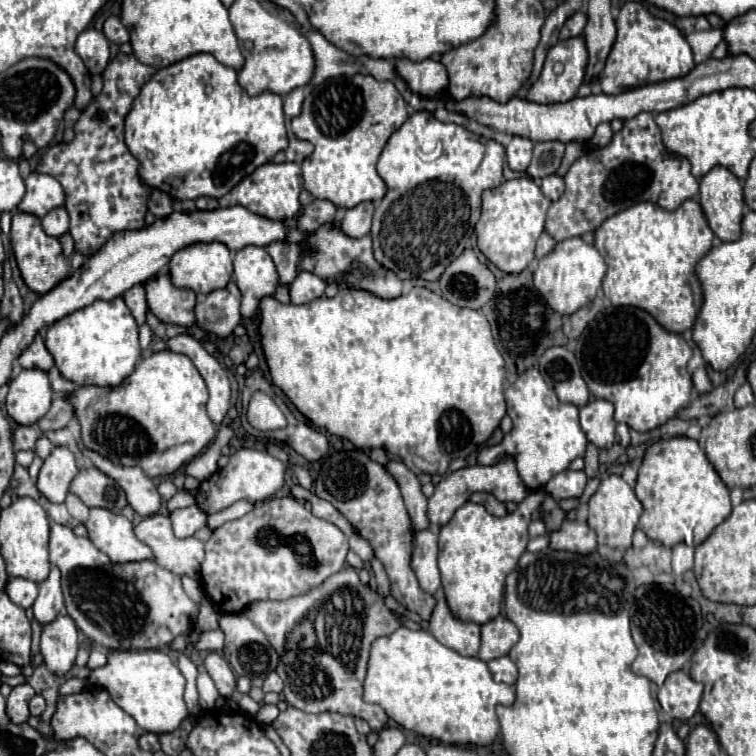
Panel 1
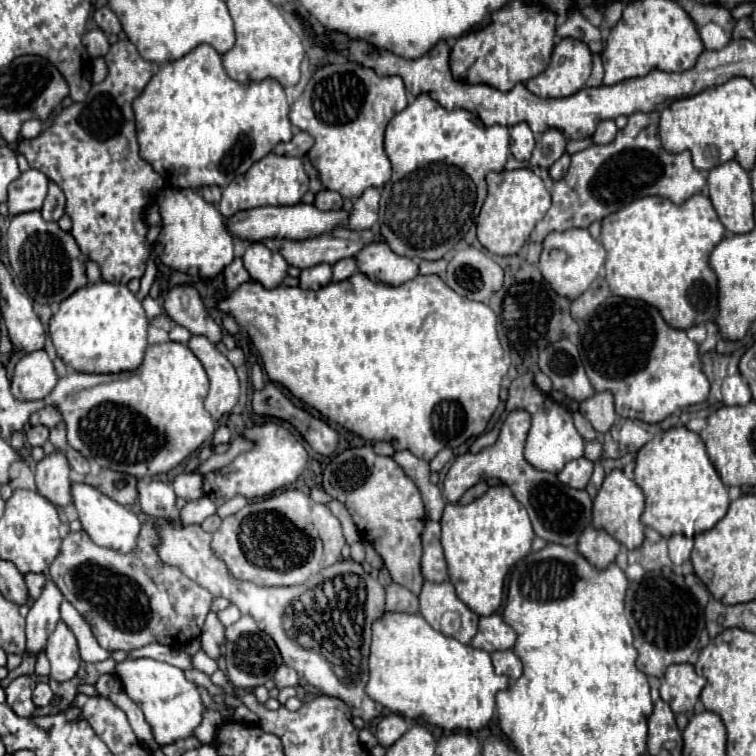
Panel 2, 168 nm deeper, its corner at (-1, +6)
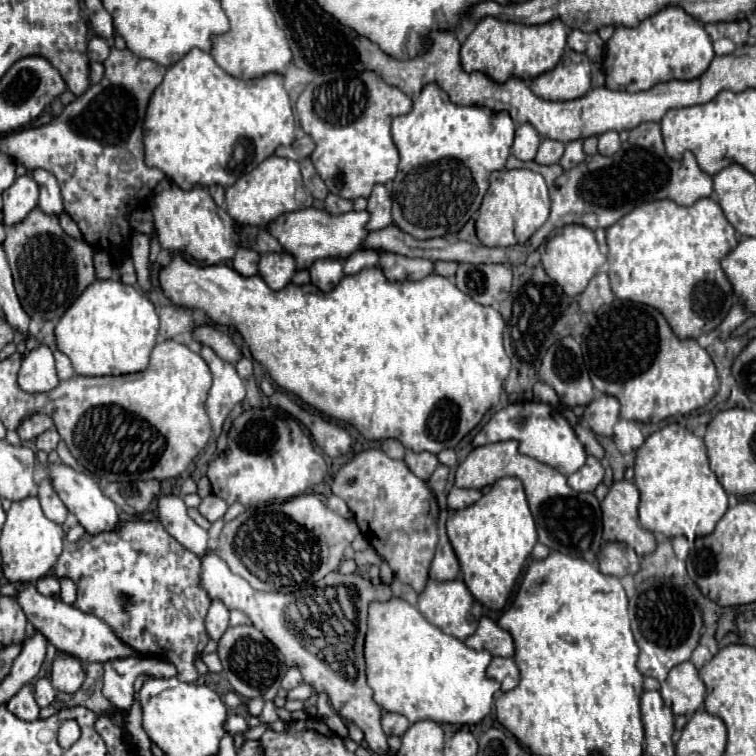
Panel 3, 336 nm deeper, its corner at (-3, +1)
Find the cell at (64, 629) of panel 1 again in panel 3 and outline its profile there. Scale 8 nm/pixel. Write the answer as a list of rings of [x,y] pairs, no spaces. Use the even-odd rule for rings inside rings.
[[[56,657],[50,671],[52,685],[64,693],[76,693],[82,687],[84,677],[86,673],[76,657]]]

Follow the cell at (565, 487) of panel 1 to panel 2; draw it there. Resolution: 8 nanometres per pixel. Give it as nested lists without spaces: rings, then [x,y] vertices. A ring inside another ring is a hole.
[[[578,458],[578,460],[572,460],[568,462],[560,472],[558,472],[558,480],[566,486],[572,486],[572,488],[578,488],[582,490],[590,476],[592,476],[592,462],[586,460],[586,458]]]

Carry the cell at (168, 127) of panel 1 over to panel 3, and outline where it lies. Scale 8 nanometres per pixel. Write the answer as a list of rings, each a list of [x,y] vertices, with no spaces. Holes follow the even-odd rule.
[[[202,49],[188,51],[176,65],[172,65],[162,83],[152,93],[144,119],[144,149],[146,165],[164,171],[180,189],[194,185],[232,185],[238,177],[250,173],[258,163],[270,157],[276,147],[292,145],[294,141],[294,113],[284,89],[280,73],[266,73],[258,79],[236,79],[224,73],[210,53]]]

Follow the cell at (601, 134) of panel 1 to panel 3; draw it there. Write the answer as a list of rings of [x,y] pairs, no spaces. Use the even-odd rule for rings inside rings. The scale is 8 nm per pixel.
[[[606,131],[598,137],[598,153],[600,155],[614,155],[620,149],[620,137],[616,131]]]

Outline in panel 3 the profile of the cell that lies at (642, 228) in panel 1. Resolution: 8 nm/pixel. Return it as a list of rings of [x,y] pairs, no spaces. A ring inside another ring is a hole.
[[[700,199],[690,207],[676,205],[674,201],[650,201],[642,203],[630,215],[622,217],[618,223],[606,229],[608,239],[608,277],[612,291],[620,299],[650,305],[666,317],[672,331],[680,339],[696,339],[702,333],[710,333],[720,327],[730,307],[736,301],[734,289],[720,267],[722,257],[726,257],[736,245],[738,237],[734,227],[724,217],[722,207],[714,199]]]

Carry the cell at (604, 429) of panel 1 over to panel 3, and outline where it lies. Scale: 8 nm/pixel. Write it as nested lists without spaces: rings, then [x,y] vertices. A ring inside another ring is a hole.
[[[598,395],[584,411],[584,423],[596,435],[612,435],[612,427],[620,419],[620,403],[612,395]]]

